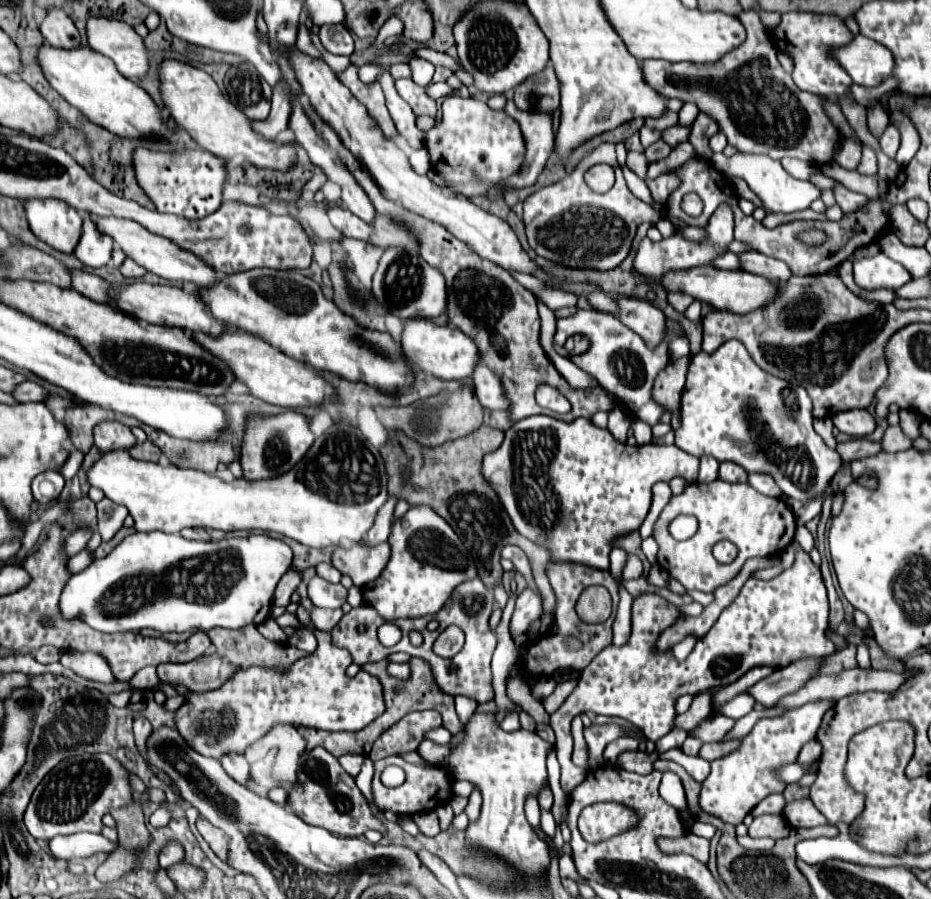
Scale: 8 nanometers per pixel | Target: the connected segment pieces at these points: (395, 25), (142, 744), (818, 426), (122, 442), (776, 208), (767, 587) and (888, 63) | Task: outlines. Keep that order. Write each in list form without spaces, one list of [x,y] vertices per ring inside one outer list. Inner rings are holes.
[[[391,16],[379,30],[372,47],[375,49],[383,48],[385,40],[389,37],[399,36],[403,31],[403,27],[403,23],[398,17]]]
[[[135,715],[135,723],[133,723],[133,733],[135,733],[135,745],[141,753],[141,757],[145,759],[145,747],[147,747],[147,739],[151,735],[151,723],[143,717],[143,715]]]
[[[815,419],[815,431],[823,437],[823,441],[831,447],[831,449],[835,449],[835,445],[837,445],[837,441],[835,441],[835,437],[833,437],[833,421],[831,419]]]
[[[101,421],[93,429],[95,445],[101,451],[113,451],[113,449],[131,449],[135,445],[135,435],[129,427],[117,421]]]
[[[737,151],[733,157],[725,157],[723,153],[715,153],[711,157],[711,163],[729,177],[745,179],[747,185],[751,187],[751,191],[755,191],[755,195],[761,199],[763,207],[769,213],[793,213],[793,211],[807,209],[811,205],[811,201],[819,199],[819,193],[821,193],[821,189],[817,189],[809,181],[799,181],[799,179],[791,177],[781,167],[779,161],[775,161],[767,155],[749,155],[749,153],[739,153]]]
[[[797,549],[793,565],[789,569],[781,571],[777,577],[773,577],[769,581],[763,581],[763,579],[757,579],[757,577],[749,577],[747,583],[743,585],[737,601],[733,601],[733,605],[729,605],[719,615],[717,623],[709,629],[709,633],[705,637],[701,637],[701,641],[697,641],[693,653],[685,661],[677,661],[673,657],[671,649],[667,649],[663,653],[655,653],[655,645],[657,645],[659,635],[665,629],[669,629],[680,615],[681,612],[677,606],[665,601],[657,593],[641,593],[641,595],[637,595],[633,599],[633,629],[631,629],[631,637],[627,639],[627,643],[621,645],[621,647],[617,647],[617,645],[605,647],[581,671],[581,679],[579,679],[577,687],[573,689],[573,693],[551,715],[551,727],[553,727],[555,735],[557,735],[555,753],[557,753],[557,761],[561,765],[561,787],[563,787],[565,793],[571,793],[571,789],[575,789],[575,785],[579,785],[583,781],[583,777],[587,775],[585,769],[573,765],[573,761],[571,761],[573,737],[571,737],[569,727],[571,727],[573,717],[577,717],[579,713],[589,713],[591,711],[591,713],[597,713],[597,715],[627,719],[633,725],[637,725],[639,729],[643,729],[645,737],[655,743],[659,737],[667,735],[673,729],[673,719],[677,715],[675,710],[677,697],[693,695],[697,691],[711,689],[711,687],[717,687],[717,685],[735,683],[749,669],[759,667],[759,665],[781,669],[781,667],[787,667],[789,663],[795,663],[799,659],[825,657],[825,655],[831,655],[835,651],[833,641],[827,637],[829,603],[827,603],[827,591],[825,591],[825,585],[823,585],[823,579],[821,579],[821,571],[813,565],[811,557],[803,549]]]
[[[855,35],[851,43],[831,49],[829,55],[837,59],[853,83],[867,87],[879,85],[891,75],[893,69],[893,57],[889,49],[863,35]]]

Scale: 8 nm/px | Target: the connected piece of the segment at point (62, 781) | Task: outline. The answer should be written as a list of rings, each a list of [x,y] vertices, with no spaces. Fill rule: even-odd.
[[[81,755],[61,761],[35,789],[23,823],[35,839],[49,841],[55,835],[73,835],[79,831],[99,833],[101,817],[109,813],[109,807],[123,807],[131,801],[131,789],[127,781],[127,769],[109,755]]]

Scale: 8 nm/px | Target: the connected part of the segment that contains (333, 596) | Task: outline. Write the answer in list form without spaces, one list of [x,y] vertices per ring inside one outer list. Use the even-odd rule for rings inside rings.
[[[313,577],[309,581],[309,599],[315,607],[339,609],[347,599],[347,589],[341,583],[333,585],[321,577]]]

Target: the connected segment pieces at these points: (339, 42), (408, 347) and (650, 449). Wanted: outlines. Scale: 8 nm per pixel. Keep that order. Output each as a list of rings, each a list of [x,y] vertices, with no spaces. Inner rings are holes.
[[[323,25],[319,31],[319,39],[323,47],[333,55],[353,53],[353,37],[343,25]]]
[[[445,314],[434,320],[435,323],[431,323],[427,319],[415,317],[415,319],[405,321],[403,333],[401,333],[403,355],[415,367],[419,367],[423,373],[427,373],[427,375],[431,373],[433,377],[439,377],[439,379],[445,379],[445,381],[463,381],[463,379],[471,377],[473,369],[475,369],[475,361],[479,361],[475,343],[461,329],[449,327]]]
[[[547,415],[513,423],[505,431],[501,447],[487,453],[481,467],[483,479],[495,489],[501,505],[523,537],[549,547],[551,561],[573,561],[595,569],[609,569],[609,551],[615,537],[641,527],[651,507],[651,487],[657,481],[670,482],[673,477],[683,477],[687,483],[695,483],[697,471],[699,459],[675,445],[627,445],[617,441],[607,429],[595,427],[589,419],[579,417],[573,423],[565,423]]]

